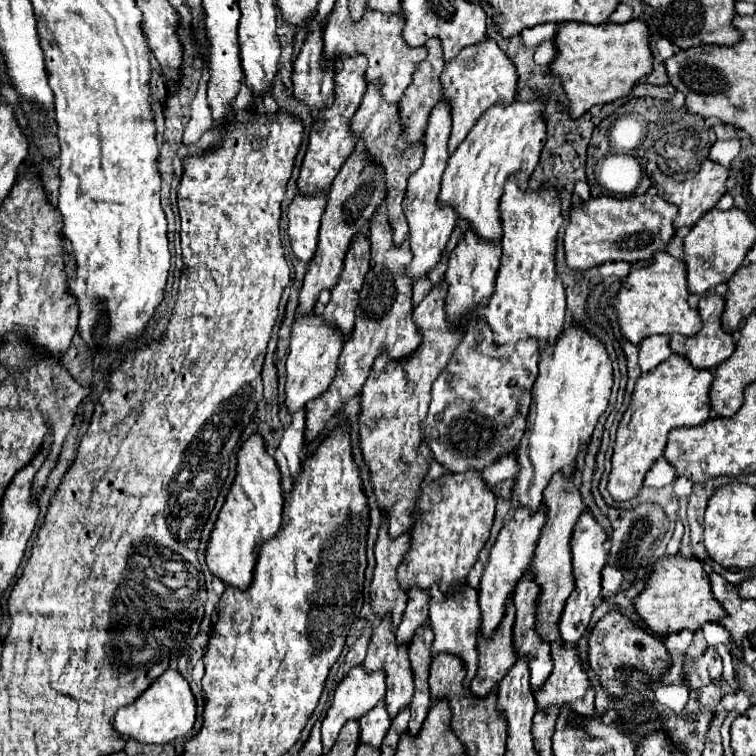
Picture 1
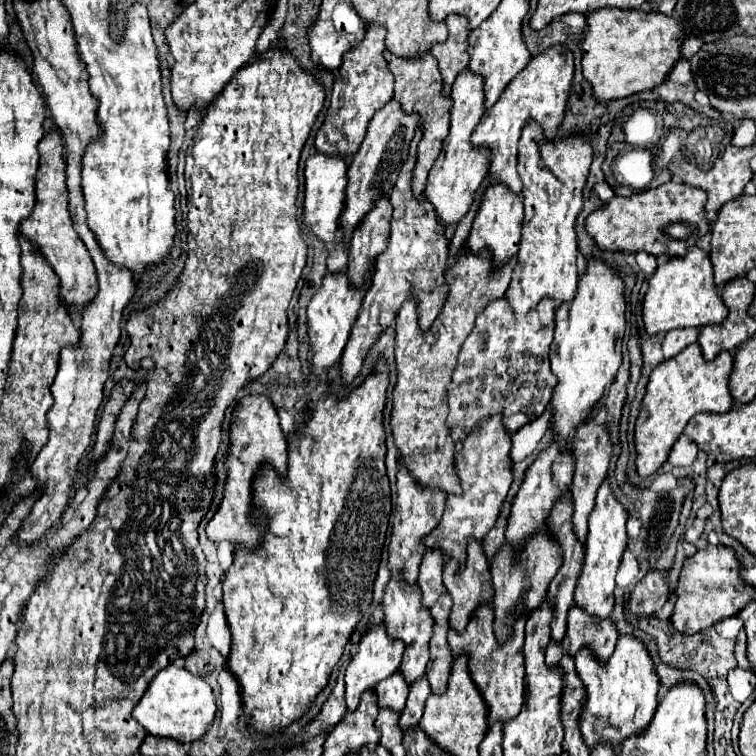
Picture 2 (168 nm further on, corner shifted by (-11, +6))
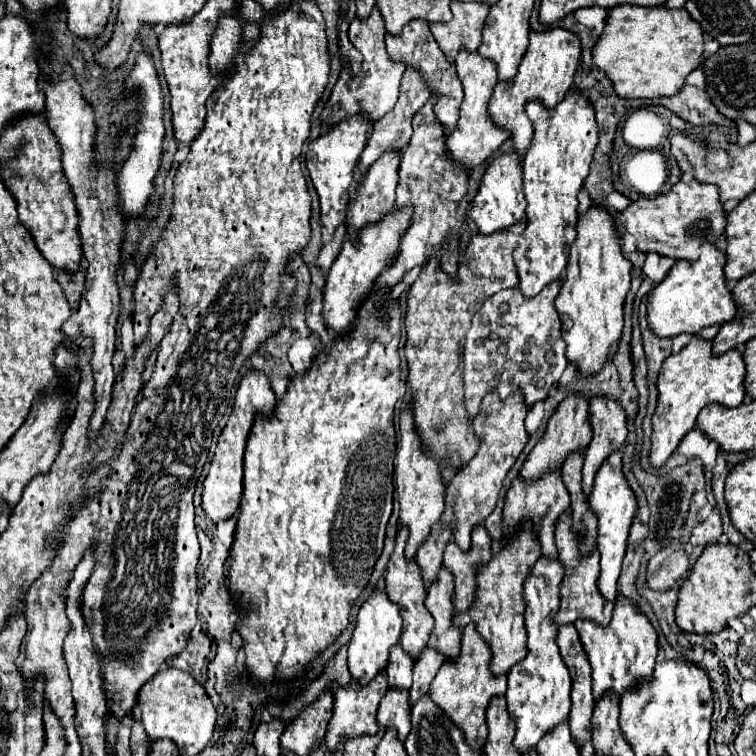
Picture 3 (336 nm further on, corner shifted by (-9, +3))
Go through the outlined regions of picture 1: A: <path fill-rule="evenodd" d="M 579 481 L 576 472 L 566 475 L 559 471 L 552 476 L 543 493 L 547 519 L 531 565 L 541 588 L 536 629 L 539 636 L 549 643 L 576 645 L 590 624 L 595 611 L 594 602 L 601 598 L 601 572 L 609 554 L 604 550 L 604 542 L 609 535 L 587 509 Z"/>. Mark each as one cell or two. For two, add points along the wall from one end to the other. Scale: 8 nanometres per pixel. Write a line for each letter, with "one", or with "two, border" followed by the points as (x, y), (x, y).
A: two, border (586, 509), (575, 521), (569, 542), (574, 584), (565, 600), (558, 622), (563, 642)

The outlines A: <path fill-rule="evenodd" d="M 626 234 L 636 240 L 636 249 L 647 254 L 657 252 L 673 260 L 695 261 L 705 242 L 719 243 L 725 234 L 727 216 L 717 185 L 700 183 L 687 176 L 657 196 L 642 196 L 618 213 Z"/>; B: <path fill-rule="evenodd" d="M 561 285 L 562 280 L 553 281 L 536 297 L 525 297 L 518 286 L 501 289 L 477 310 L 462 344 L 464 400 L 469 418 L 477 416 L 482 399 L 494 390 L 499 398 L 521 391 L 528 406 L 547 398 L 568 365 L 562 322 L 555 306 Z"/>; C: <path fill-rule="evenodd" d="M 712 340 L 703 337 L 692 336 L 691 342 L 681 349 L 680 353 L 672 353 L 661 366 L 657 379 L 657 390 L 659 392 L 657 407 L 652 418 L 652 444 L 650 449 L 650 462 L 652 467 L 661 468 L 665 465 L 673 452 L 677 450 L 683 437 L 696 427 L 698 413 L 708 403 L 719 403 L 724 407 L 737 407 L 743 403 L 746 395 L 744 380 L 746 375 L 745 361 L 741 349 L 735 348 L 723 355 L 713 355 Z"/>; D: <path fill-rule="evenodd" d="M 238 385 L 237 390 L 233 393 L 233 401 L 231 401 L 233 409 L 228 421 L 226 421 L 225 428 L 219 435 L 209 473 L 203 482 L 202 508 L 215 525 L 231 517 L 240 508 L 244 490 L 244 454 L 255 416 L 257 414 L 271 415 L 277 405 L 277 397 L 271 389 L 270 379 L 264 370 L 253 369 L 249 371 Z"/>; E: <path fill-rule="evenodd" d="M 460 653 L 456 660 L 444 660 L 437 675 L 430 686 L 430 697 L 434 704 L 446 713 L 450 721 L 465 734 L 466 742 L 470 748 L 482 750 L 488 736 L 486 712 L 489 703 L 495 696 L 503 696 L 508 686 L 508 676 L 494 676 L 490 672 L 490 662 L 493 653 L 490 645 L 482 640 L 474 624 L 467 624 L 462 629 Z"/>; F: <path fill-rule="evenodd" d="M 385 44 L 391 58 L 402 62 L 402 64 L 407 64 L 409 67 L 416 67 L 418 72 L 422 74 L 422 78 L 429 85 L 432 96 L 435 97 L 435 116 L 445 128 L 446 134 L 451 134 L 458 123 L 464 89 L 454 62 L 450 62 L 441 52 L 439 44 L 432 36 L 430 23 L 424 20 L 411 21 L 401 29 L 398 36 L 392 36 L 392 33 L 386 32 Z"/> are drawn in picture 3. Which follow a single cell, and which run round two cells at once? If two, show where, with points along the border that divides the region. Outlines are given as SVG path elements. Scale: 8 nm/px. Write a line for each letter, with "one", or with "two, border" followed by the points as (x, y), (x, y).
A: one
B: one
C: one
D: one
E: one
F: one

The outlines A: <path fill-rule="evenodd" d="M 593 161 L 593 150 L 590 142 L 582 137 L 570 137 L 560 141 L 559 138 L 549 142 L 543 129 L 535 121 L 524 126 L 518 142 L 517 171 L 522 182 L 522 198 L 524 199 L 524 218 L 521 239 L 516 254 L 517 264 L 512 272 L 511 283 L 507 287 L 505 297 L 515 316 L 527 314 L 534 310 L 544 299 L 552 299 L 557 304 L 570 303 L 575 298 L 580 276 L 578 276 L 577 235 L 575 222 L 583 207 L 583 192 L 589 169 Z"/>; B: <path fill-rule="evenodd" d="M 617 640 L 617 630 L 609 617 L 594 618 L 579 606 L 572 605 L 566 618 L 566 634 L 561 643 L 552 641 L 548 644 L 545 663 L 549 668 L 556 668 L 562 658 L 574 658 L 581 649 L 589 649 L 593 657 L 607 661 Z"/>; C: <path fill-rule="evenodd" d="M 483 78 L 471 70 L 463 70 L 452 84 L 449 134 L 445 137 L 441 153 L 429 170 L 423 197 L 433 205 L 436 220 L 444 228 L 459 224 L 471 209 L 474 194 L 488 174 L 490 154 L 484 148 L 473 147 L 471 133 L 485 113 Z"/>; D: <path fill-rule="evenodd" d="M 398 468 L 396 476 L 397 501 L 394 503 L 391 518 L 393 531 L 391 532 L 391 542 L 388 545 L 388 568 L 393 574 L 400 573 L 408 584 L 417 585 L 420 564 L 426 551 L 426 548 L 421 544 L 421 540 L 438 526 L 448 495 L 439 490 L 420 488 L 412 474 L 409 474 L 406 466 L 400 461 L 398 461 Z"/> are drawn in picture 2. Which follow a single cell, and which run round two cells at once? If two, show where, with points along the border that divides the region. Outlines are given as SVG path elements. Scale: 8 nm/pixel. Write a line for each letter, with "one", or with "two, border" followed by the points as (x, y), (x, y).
A: one
B: one
C: one
D: one

